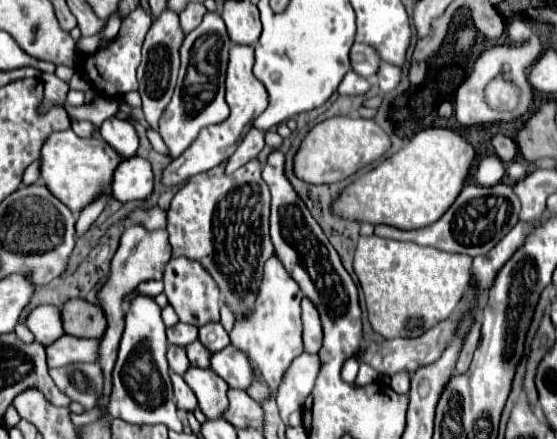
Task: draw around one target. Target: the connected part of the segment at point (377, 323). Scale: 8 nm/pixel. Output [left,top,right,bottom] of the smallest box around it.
[353,235,471,339]

